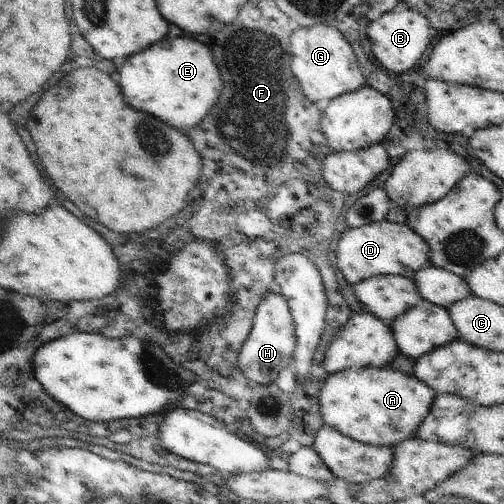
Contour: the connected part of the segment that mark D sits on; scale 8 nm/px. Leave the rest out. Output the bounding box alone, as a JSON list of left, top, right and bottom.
[338,219,430,287]

